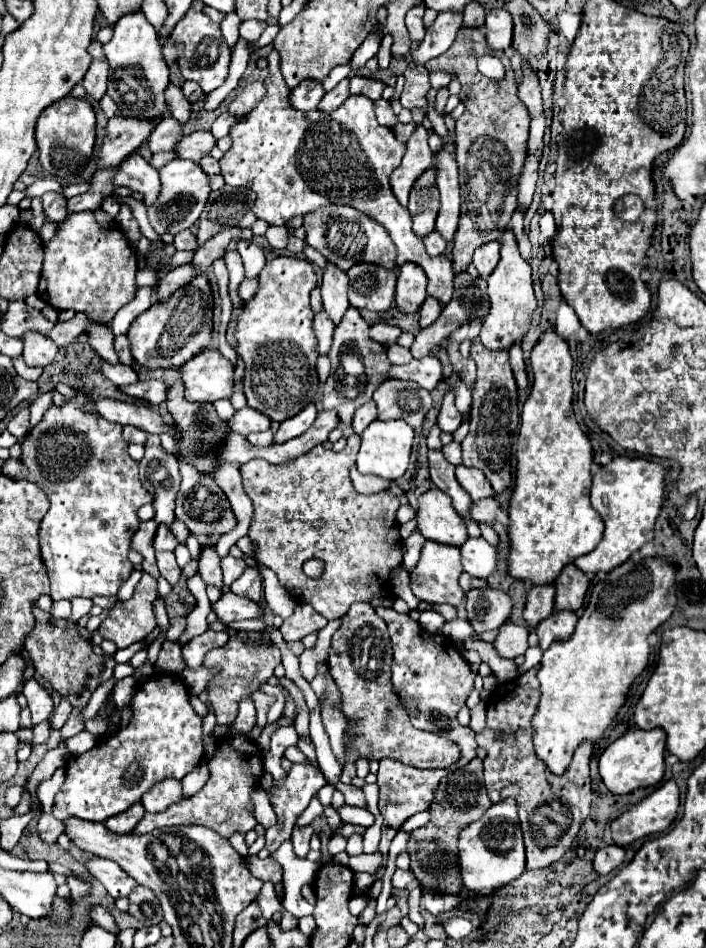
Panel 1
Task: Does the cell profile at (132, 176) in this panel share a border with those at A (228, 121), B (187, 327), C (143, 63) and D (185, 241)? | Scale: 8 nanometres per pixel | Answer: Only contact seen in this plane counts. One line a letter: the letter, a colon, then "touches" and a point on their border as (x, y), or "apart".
A: apart
B: apart
C: apart
D: apart

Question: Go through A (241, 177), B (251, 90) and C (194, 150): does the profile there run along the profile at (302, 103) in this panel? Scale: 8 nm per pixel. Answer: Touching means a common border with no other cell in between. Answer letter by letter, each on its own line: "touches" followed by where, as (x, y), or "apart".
A: touches (295, 108)
B: apart
C: apart

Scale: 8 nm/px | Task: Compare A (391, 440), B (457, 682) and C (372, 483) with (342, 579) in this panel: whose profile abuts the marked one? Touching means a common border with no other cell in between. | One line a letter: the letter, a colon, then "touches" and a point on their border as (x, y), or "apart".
A: touches (358, 450)
B: touches (384, 606)
C: touches (356, 489)

